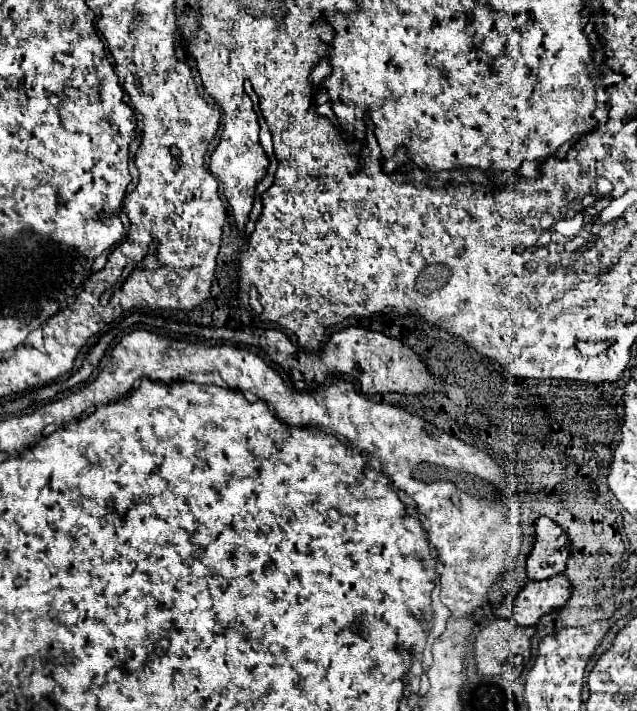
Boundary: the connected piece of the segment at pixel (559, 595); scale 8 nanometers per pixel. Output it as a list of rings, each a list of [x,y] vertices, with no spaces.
[[[558,574],[548,580],[530,580],[522,590],[514,594],[514,606],[508,614],[506,604],[494,608],[500,618],[514,618],[520,626],[534,626],[538,618],[550,610],[556,610],[568,602],[570,582],[566,576]]]

